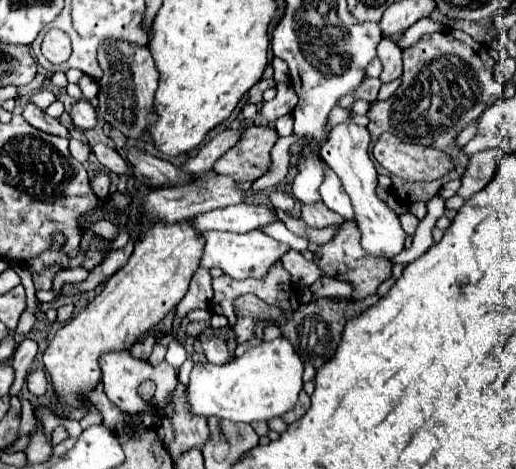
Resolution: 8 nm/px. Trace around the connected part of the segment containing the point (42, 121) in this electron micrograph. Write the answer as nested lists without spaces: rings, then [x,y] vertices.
[[[29,103],[29,105],[25,107],[23,117],[25,117],[33,127],[37,127],[37,129],[41,129],[41,131],[47,131],[47,133],[51,133],[51,135],[59,135],[59,137],[67,137],[67,135],[69,135],[67,127],[65,127],[59,119],[47,115],[45,109],[37,107],[35,103]]]

